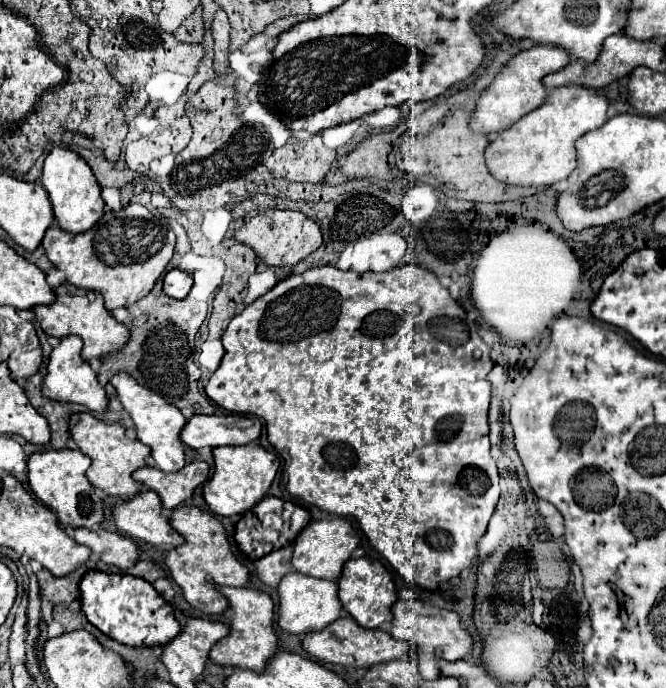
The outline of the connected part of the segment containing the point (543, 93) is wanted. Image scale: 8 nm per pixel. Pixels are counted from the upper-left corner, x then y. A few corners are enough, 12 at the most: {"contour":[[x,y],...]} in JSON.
{"contour":[[556,45],[520,51],[480,95],[478,133],[504,131],[548,97],[542,79],[564,69]]}

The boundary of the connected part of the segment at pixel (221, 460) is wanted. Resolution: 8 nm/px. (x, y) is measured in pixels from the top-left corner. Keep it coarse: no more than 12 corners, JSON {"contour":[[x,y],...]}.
{"contour":[[218,447],[202,491],[210,511],[242,515],[280,467],[262,447]]}

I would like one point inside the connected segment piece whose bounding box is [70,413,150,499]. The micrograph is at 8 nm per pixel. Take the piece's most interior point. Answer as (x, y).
(114, 457)

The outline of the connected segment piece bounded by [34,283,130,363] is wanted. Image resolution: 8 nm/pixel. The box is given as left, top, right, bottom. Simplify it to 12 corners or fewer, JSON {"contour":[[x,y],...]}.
{"contour":[[70,283],[34,307],[46,335],[84,341],[84,361],[124,351],[130,329]]}

